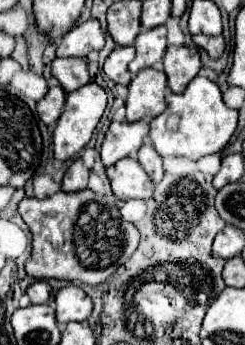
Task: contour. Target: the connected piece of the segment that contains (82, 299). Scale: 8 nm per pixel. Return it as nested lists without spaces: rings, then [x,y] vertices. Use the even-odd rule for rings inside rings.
[[[76,285],[62,287],[54,297],[54,305],[58,323],[86,321],[92,313],[92,299]]]

